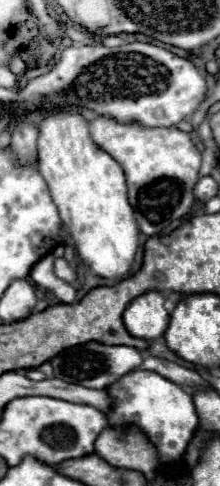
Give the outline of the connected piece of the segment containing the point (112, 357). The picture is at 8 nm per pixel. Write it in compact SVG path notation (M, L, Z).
M88 342L88 344L82 344L82 346L74 346L74 348L58 354L58 356L54 356L50 360L56 378L60 378L64 382L86 386L86 388L110 386L114 380L118 380L126 372L138 368L140 362L142 362L142 354L136 348L130 348L130 346L106 346L106 344L98 344L98 342Z

